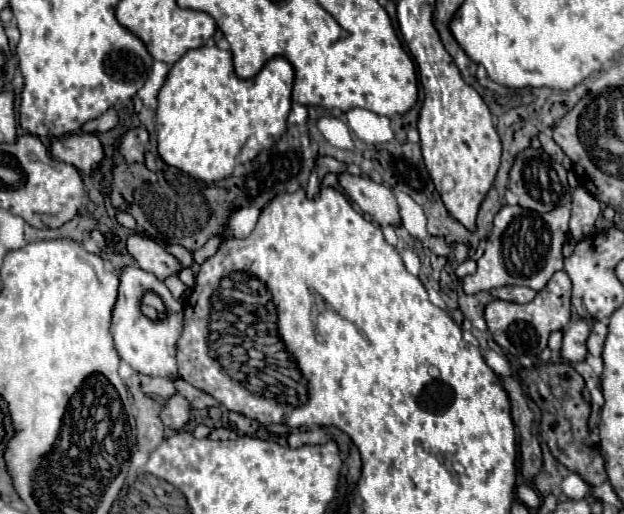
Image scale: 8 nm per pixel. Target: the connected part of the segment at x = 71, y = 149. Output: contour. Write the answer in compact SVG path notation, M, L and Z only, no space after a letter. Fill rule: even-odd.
M73 133L67 137L55 139L51 143L51 155L53 159L59 159L77 167L85 175L93 175L99 163L103 161L105 153L97 135Z

